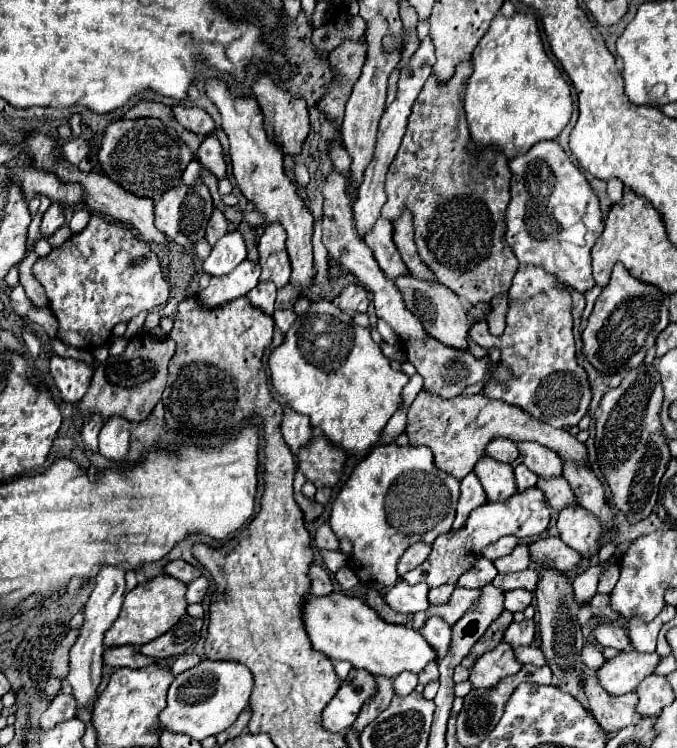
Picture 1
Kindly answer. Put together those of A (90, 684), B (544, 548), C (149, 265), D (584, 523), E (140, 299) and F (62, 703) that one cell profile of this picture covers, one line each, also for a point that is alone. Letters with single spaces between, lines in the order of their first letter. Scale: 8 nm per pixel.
A
B
C E
D
F

